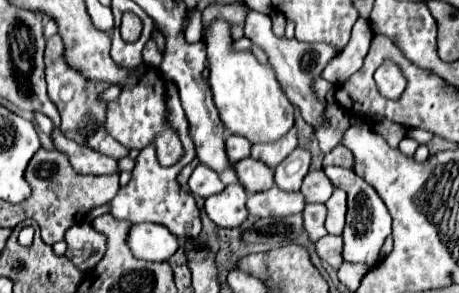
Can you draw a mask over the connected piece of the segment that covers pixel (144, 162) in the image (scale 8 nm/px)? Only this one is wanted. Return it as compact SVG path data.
M174 83L168 85L168 107L172 107L172 127L176 127L180 131L180 139L182 139L182 147L184 147L182 159L170 167L162 167L156 163L156 151L152 151L152 147L146 147L144 151L140 151L140 155L136 159L136 167L132 171L130 183L120 187L116 197L108 205L110 205L110 215L114 219L126 219L130 223L144 223L144 219L148 219L148 221L152 219L150 223L168 227L174 237L184 241L184 239L196 239L202 225L200 225L200 209L196 207L194 197L188 191L182 191L180 185L176 183L178 171L194 159L194 149L192 149L192 139L188 137L188 123L186 123L184 109L180 105L178 89L174 87Z

